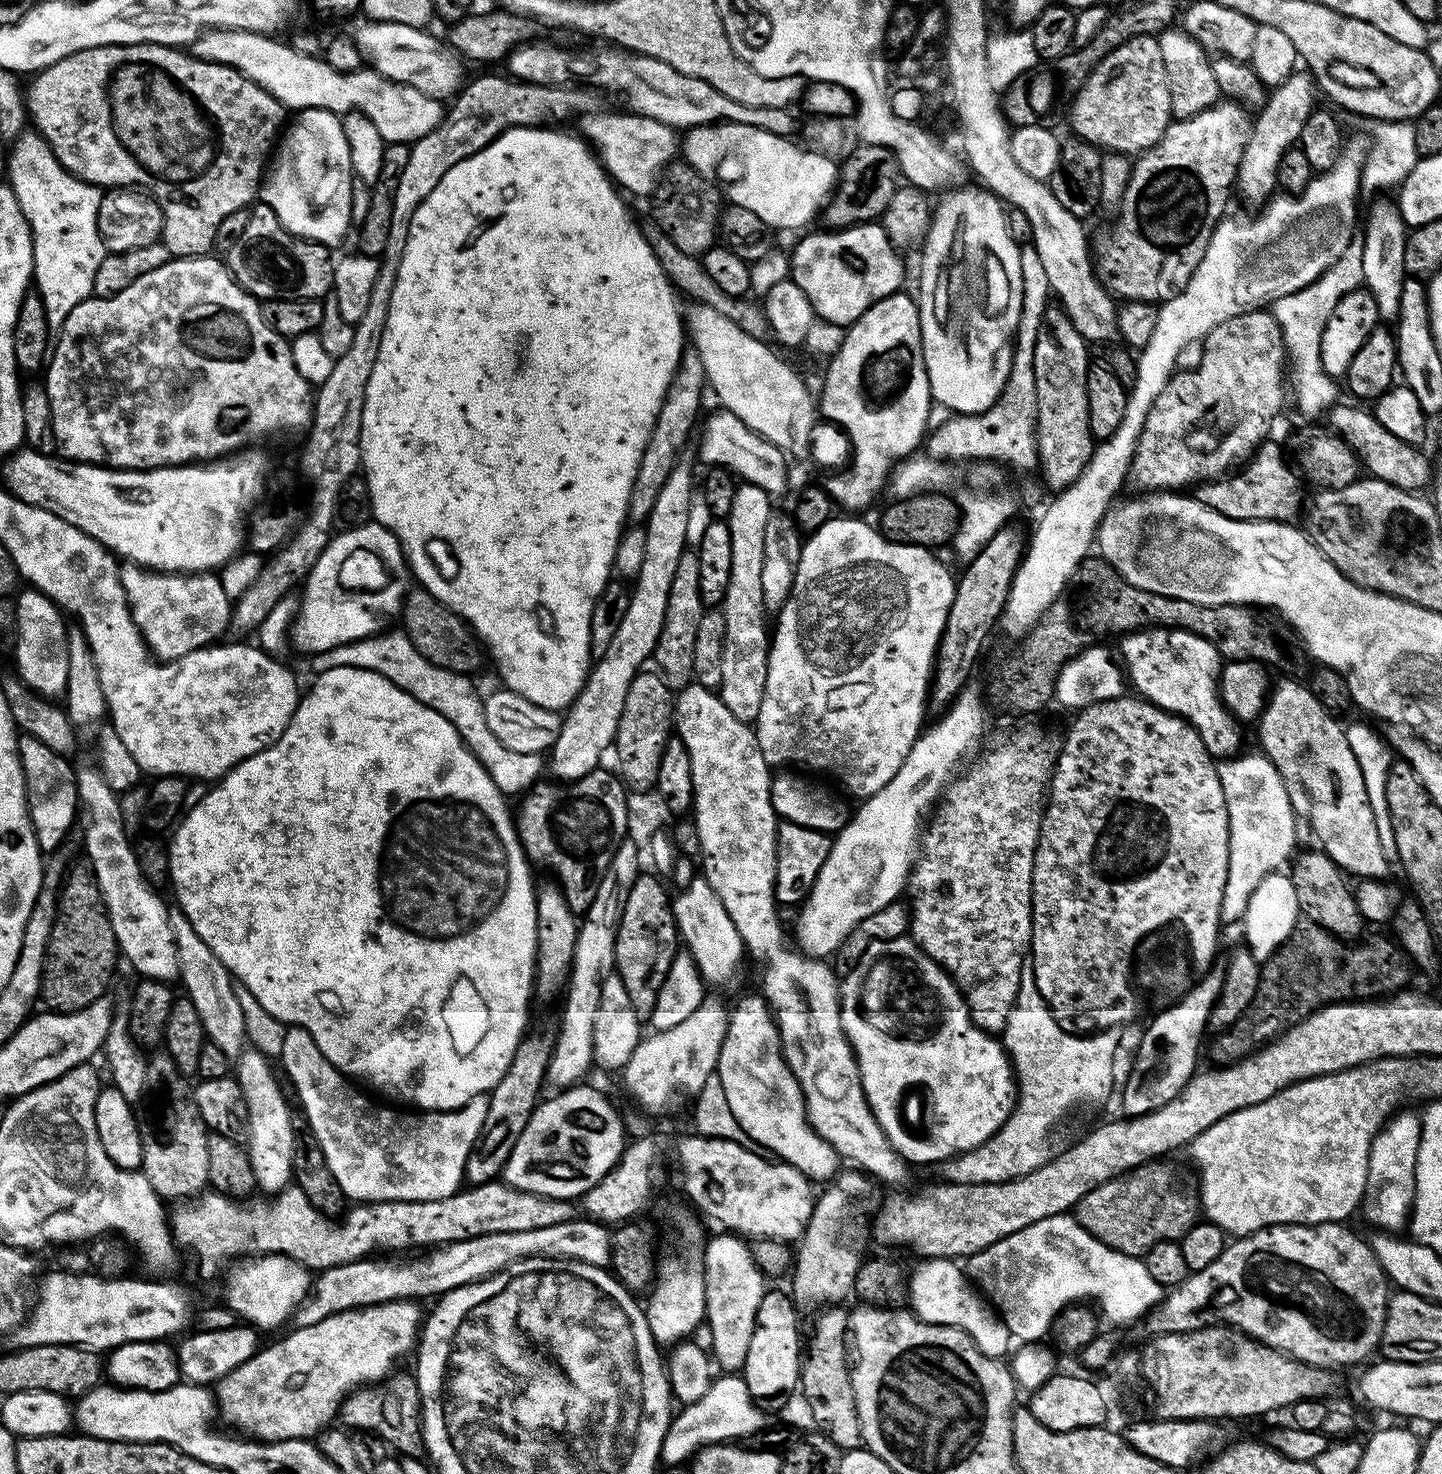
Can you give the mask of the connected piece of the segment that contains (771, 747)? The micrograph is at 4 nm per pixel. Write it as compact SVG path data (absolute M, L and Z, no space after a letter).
M833 518L826 521L817 532L811 533L811 535L803 541L800 549L800 561L796 563L796 573L794 574L792 589L774 620L774 631L770 636L770 647L768 650L766 690L762 694L762 710L758 710L758 718L754 721L754 731L758 738L758 746L762 750L762 758L768 765L776 766L776 764L784 764L780 766L788 766L788 763L801 764L802 767L813 768L816 772L825 772L826 775L833 776L850 795L860 796L859 798L867 798L878 794L878 790L882 790L882 786L886 786L886 782L890 782L890 778L894 778L894 774L898 774L898 766L902 766L902 762L906 762L906 754L910 754L910 750L914 746L917 736L919 736L922 731L922 725L925 723L925 721L923 722L924 704L926 708L930 700L930 685L932 682L932 670L936 662L936 648L940 645L942 630L946 626L946 614L950 614L950 602L954 602L956 580L954 576L948 573L947 566L944 565L942 561L935 560L932 556L935 555L933 555L929 549L919 548L916 544L896 544L893 540L887 540L880 531L873 527L873 525L871 528L864 520L839 520L839 518Z

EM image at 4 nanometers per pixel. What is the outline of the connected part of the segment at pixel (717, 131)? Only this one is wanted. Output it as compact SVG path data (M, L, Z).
M717 121L715 124L704 124L704 125L696 125L695 127L689 129L685 133L685 140L683 137L682 140L682 154L685 158L685 161L691 165L693 169L697 173L699 173L700 176L706 177L708 180L713 181L714 179L717 179L718 170L724 160L724 158L727 156L727 154L734 153L738 154L742 160L742 164L744 166L744 172L741 176L741 178L738 178L734 181L732 181L726 188L724 188L724 196L725 199L733 206L738 207L746 210L750 210L751 213L754 213L758 216L758 218L761 218L762 221L766 222L769 228L773 230L792 230L794 228L800 228L804 225L806 225L816 214L817 210L823 211L831 199L833 190L835 189L835 186L837 185L839 176L840 176L840 168L839 165L835 164L835 162L831 159L833 158L831 155L828 155L827 153L821 152L822 154L818 152L812 152L810 150L803 151L800 147L796 146L794 141L789 140L785 136L780 135L774 135L770 131L764 131L761 128L750 126L746 123L730 123L728 121Z

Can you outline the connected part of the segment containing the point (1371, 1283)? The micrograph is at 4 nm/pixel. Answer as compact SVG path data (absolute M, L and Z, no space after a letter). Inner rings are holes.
M1344 1222L1280 1224L1225 1243L1222 1254L1218 1254L1208 1267L1208 1312L1200 1308L1200 1296L1192 1289L1193 1281L1186 1279L1167 1293L1159 1309L1161 1326L1168 1334L1192 1334L1195 1328L1207 1329L1223 1321L1235 1328L1237 1333L1278 1350L1293 1360L1313 1364L1315 1368L1332 1370L1335 1364L1356 1364L1366 1359L1372 1351L1380 1348L1380 1336L1387 1319L1390 1281L1369 1241L1351 1232L1348 1226Z

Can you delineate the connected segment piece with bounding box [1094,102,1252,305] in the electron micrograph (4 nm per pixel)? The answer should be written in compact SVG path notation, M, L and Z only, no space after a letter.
M1221 102L1215 104L1213 108L1202 110L1198 114L1194 114L1190 120L1173 119L1168 125L1167 130L1162 134L1162 138L1146 153L1143 153L1132 165L1132 176L1129 178L1128 185L1125 188L1124 200L1121 202L1120 210L1115 214L1111 221L1112 229L1105 236L1100 236L1094 240L1094 267L1095 274L1100 284L1108 290L1113 297L1119 298L1121 301L1140 301L1146 304L1155 305L1157 302L1163 302L1174 298L1186 286L1186 282L1190 282L1190 278L1194 274L1194 270L1198 266L1198 262L1202 262L1202 258L1206 254L1206 246L1210 242L1212 232L1216 229L1217 224L1224 219L1228 204L1228 195L1233 195L1234 185L1236 182L1236 171L1242 162L1242 154L1244 148L1248 144L1248 138L1252 135L1252 120L1250 119L1249 109L1245 108L1239 102Z

